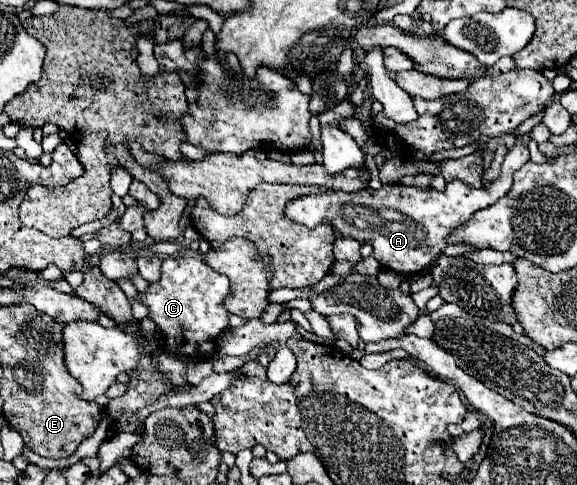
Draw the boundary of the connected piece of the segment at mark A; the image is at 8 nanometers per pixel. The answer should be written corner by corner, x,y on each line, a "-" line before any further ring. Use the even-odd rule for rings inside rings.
517,140
515,148
511,148
503,160
501,176
489,186
473,188
461,180
453,180
445,186
443,192
399,184
383,184
381,190
363,188
357,192
325,190
323,194
317,192
289,200
285,206
285,216
291,222
303,224
307,228
315,228
315,224
329,220
339,236
355,238
359,244
371,244
373,256
381,268
403,276
415,276
429,268
429,264
447,248
449,236
461,224
471,220
477,210
495,204
509,192
513,184
513,172
519,170
527,160
529,150
523,140

